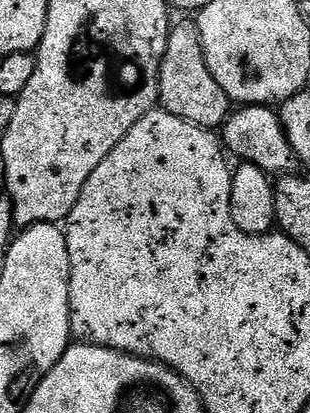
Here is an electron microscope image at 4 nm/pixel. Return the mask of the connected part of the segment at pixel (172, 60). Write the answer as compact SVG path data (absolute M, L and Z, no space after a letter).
M175 21L171 25L158 73L158 101L161 109L167 110L172 116L180 116L180 120L188 120L188 124L196 124L205 130L217 131L225 127L226 119L232 113L230 98L224 88L216 84L216 76L208 72L197 21Z

